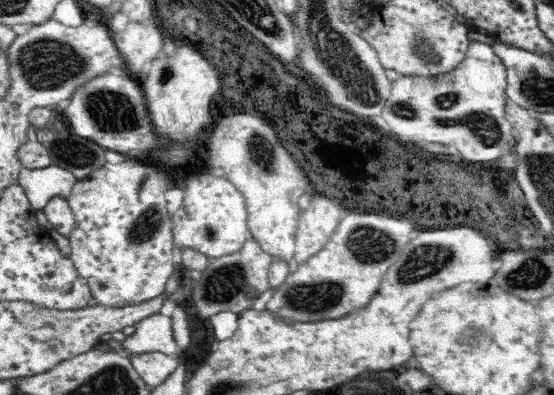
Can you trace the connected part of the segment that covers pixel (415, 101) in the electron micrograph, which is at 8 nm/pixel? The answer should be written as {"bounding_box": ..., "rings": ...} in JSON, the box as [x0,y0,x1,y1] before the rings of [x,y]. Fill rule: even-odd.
{"bounding_box":[388,39,513,142],"rings":[[[469,39],[469,45],[465,52],[465,57],[459,66],[451,73],[438,74],[435,77],[421,77],[416,75],[400,75],[391,82],[390,100],[388,104],[408,104],[414,110],[414,116],[418,118],[434,118],[434,120],[458,120],[464,118],[472,112],[482,112],[490,118],[494,118],[502,130],[502,138],[508,142],[512,140],[513,126],[506,120],[505,106],[506,96],[505,68],[501,60],[492,52],[491,45]],[[444,98],[452,98],[454,102],[450,106],[446,104]]]}

